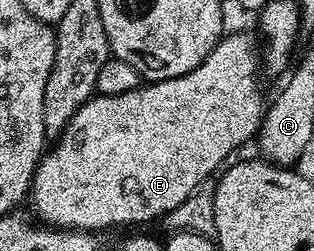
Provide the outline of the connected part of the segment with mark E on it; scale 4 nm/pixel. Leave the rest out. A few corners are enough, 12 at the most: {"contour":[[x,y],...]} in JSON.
{"contour":[[258,43],[97,94],[30,188],[49,227],[163,220],[257,138]]}

